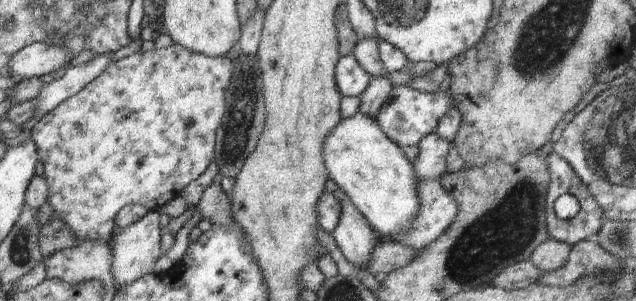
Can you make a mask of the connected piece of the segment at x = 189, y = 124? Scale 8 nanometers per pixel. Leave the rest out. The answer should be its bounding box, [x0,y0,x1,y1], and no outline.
[31,43,233,242]

